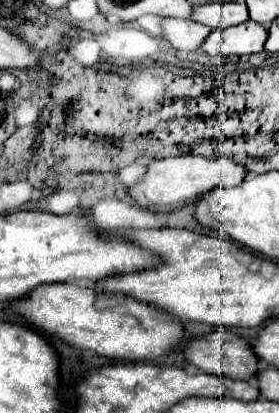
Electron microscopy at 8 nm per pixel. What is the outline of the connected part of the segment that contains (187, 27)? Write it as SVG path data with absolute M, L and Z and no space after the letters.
M164 18L162 20L164 28L164 38L178 50L190 52L198 50L202 46L202 40L212 32L212 28L206 28L198 24L196 20L174 20L174 18Z

